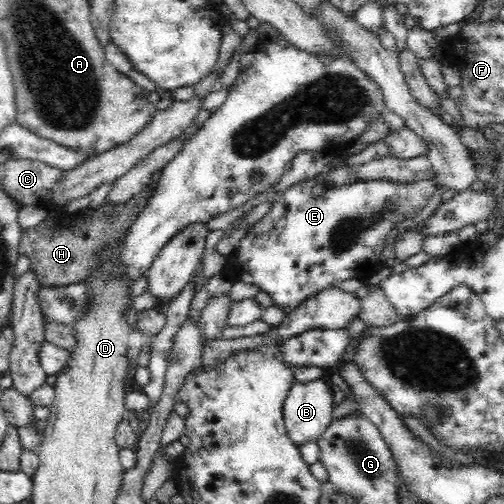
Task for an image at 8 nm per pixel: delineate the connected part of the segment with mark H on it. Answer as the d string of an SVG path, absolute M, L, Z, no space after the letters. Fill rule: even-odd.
M162 169L154 172L147 186L124 204L118 206L104 204L102 208L92 209L79 216L61 211L32 228L24 229L19 251L30 259L31 269L40 284L46 288L56 288L83 282L96 262L96 254L112 245L112 242L116 242L118 237L126 236L126 232L134 224L137 216L144 211L153 193L152 186L155 188L158 185L156 182L160 182L161 172Z

